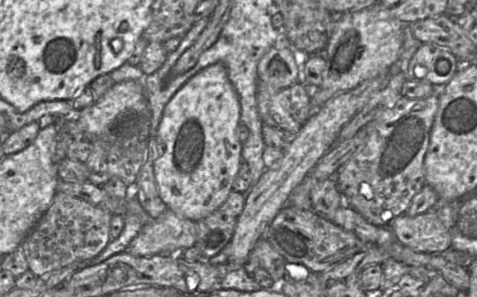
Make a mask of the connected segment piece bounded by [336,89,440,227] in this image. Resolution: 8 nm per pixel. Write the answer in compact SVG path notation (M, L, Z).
M439 90L424 99L402 95L391 108L383 109L366 124L367 138L337 173L337 187L345 203L373 225L388 227L398 216L405 214L413 197L426 184L424 159L430 142L430 131L439 108Z

